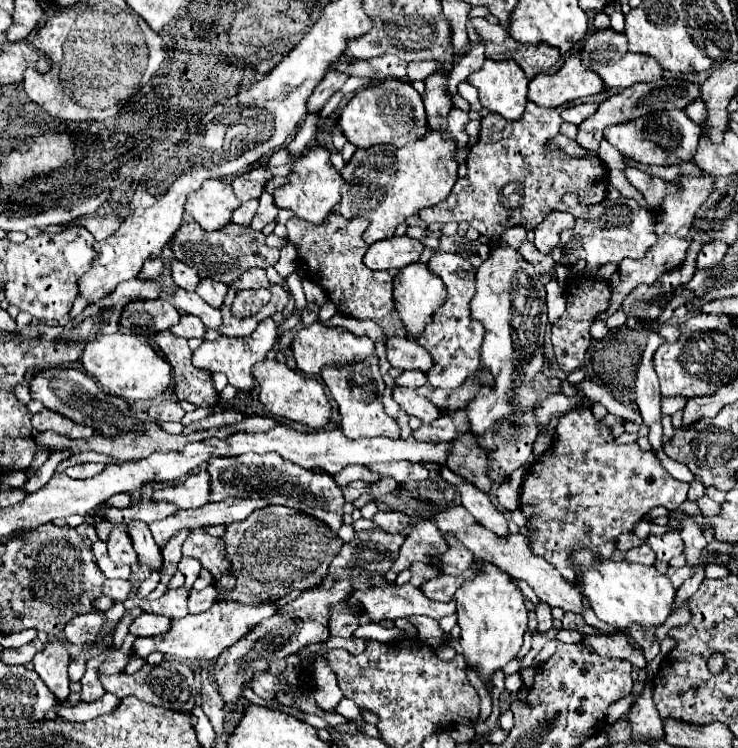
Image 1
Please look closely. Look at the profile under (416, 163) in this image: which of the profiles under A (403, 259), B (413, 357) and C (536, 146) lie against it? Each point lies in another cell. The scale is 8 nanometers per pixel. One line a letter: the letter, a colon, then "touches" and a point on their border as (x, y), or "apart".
A: touches (381, 239)
B: apart
C: touches (442, 200)

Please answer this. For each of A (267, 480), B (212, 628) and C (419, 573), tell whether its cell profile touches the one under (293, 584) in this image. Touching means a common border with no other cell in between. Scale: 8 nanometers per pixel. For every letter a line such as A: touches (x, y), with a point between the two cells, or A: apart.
A: touches (307, 514)
B: touches (247, 603)
C: apart

